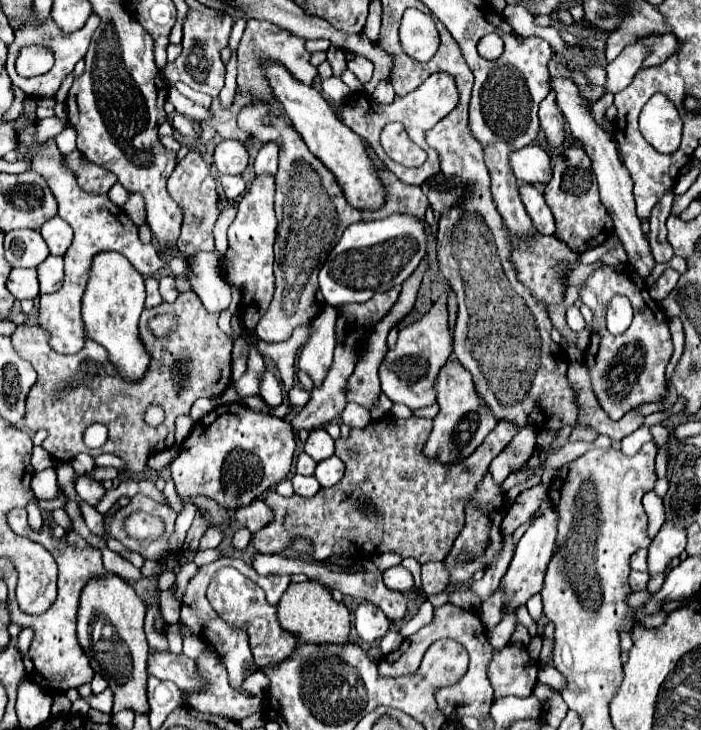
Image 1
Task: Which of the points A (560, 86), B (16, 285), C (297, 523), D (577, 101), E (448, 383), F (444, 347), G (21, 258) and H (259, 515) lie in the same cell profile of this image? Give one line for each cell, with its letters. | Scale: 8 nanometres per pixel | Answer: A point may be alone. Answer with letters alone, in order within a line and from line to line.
A D
B
C
E
F
G
H

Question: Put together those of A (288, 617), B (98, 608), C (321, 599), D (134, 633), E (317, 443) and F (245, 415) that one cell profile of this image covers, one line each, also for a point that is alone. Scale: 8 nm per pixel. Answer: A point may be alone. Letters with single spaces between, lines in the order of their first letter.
A C
B D
E
F

